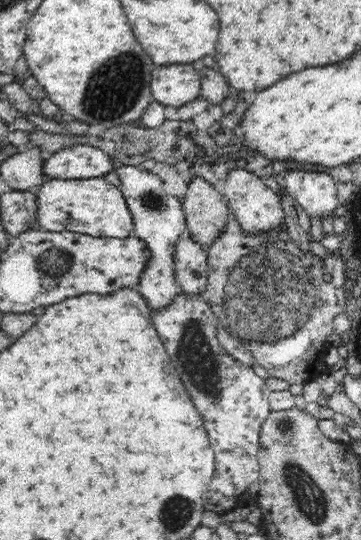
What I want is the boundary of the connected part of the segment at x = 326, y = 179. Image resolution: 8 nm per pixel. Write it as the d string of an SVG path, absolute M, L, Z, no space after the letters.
M290 169L285 171L287 193L291 194L309 217L330 216L341 199L337 194L337 181L329 173Z

